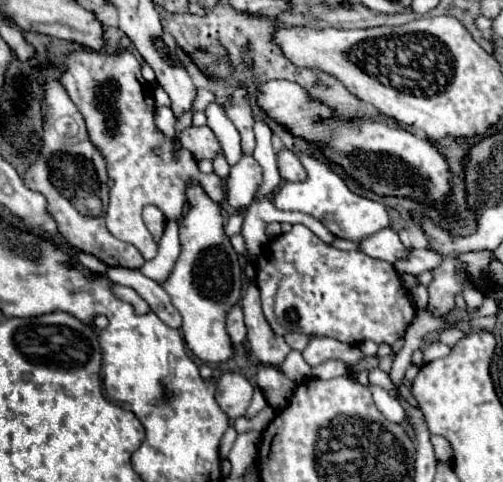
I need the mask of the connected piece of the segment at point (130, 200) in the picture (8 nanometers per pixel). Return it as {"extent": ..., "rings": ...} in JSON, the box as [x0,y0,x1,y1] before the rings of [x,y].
{"extent":[61,50,225,260],"rings":[[[97,50],[69,52],[61,84],[85,118],[89,140],[107,160],[107,174],[113,180],[107,206],[109,232],[133,244],[145,260],[149,260],[145,224],[141,210],[147,204],[161,208],[167,220],[179,220],[187,206],[187,186],[197,182],[213,202],[225,200],[225,186],[217,174],[201,174],[197,160],[185,148],[175,148],[173,140],[165,138],[155,128],[155,100],[151,84],[141,78],[141,64],[129,50],[105,54]]]}

